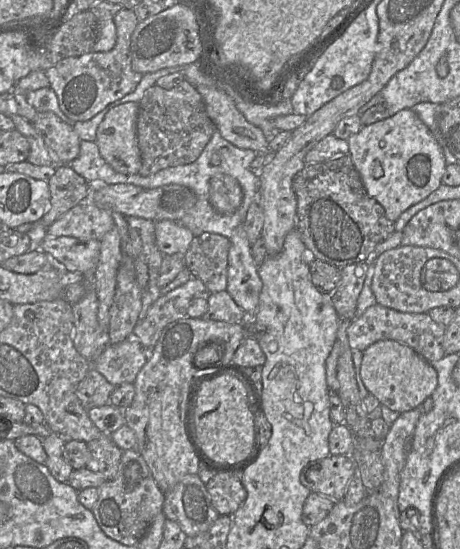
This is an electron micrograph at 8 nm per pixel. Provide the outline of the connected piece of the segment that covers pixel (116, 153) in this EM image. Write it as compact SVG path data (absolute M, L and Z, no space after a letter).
M127 102L105 114L96 132L102 158L117 172L133 175L141 168L136 126L139 104Z

